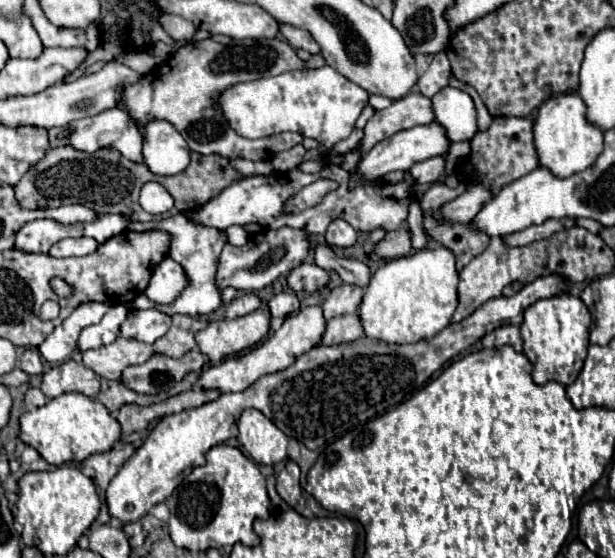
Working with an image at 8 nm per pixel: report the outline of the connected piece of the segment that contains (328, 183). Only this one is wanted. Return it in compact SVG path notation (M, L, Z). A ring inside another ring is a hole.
M316 180L314 184L302 188L302 192L298 192L298 194L302 194L302 200L306 200L306 208L312 208L312 206L320 204L322 198L324 198L328 192L336 190L336 188L338 188L338 184L336 184L334 180Z

